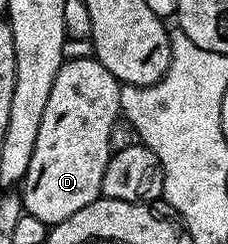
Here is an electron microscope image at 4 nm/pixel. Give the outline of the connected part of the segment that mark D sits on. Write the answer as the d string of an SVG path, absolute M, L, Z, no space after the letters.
M95 57L86 59L65 58L64 64L58 69L58 77L54 77L54 89L50 89L50 97L46 100L46 109L42 112L42 126L38 128L38 141L34 145L34 157L30 157L30 169L26 169L24 174L22 207L27 214L38 217L38 221L43 223L55 225L66 221L66 217L74 217L74 213L78 213L78 209L86 209L86 205L90 205L94 200L101 198L102 177L106 177L106 165L113 157L110 147L110 131L114 126L114 121L122 115L120 110L121 86L120 80L114 77L114 73L110 73L110 69L106 69L106 65L102 65Z

